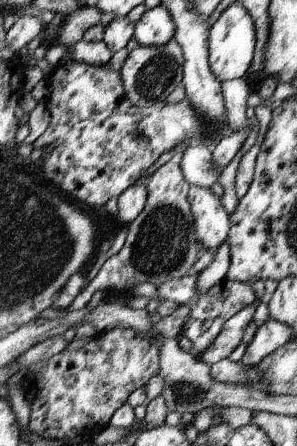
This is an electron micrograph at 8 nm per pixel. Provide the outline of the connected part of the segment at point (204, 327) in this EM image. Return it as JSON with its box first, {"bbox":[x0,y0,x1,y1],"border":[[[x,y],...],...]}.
{"bbox":[156,275,260,359],"border":[[[186,275],[180,280],[174,279],[166,281],[160,286],[156,286],[159,297],[164,300],[173,300],[176,304],[186,305],[189,309],[189,315],[186,324],[183,326],[181,336],[186,336],[192,342],[192,355],[197,359],[200,358],[220,335],[226,321],[239,313],[244,307],[260,304],[252,285],[247,282],[238,282],[224,277],[217,285],[214,285],[206,292],[197,292],[196,275]]]}

